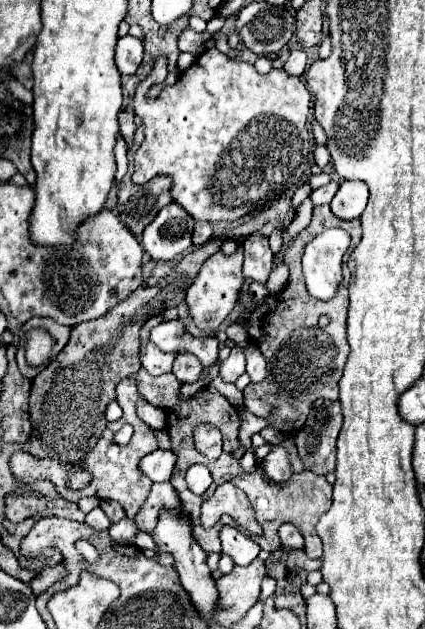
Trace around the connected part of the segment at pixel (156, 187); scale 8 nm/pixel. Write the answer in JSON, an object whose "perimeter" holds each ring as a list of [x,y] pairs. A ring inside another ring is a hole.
{"perimeter":[[[131,172],[125,174],[117,188],[117,212],[121,222],[133,234],[141,234],[143,228],[153,222],[157,210],[173,202],[171,186],[173,180],[169,176],[155,176],[147,184],[135,186],[131,182]]]}

